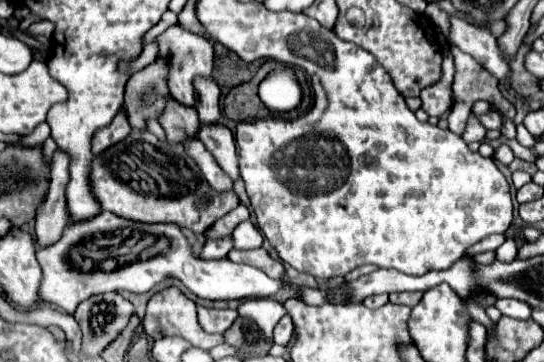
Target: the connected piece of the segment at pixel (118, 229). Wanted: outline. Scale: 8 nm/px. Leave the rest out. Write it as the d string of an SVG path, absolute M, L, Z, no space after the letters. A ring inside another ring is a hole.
M101 212L99 216L79 222L79 224L67 224L65 232L61 236L61 240L53 246L49 246L47 250L39 250L39 264L45 266L43 268L43 282L41 282L41 290L39 290L39 298L47 300L51 304L57 304L63 308L63 312L73 314L77 304L93 294L101 294L101 292L149 292L151 288L169 282L169 278L183 282L183 286L195 294L197 298L205 298L205 300L249 300L249 298L267 298L273 296L277 290L283 288L281 280L273 280L267 274L259 272L253 266L247 264L235 264L229 258L223 260L203 260L199 256L193 254L191 244L187 240L187 236L181 232L181 228L177 224L145 224L145 222L135 222L135 220L127 220L121 216L115 216L113 212ZM145 228L159 228L159 236L149 234ZM161 238L161 246L163 246L163 254L155 254L155 256L147 256L147 258L139 258L141 252L145 252L147 248L155 246L157 240Z

